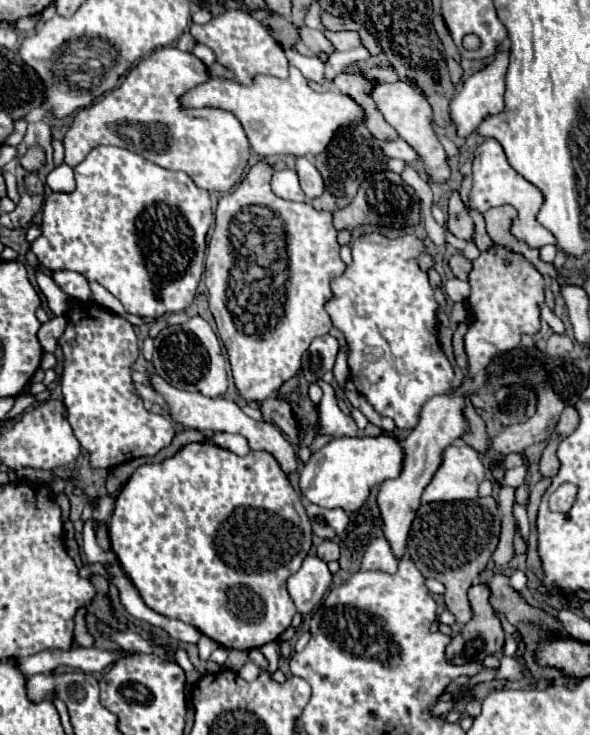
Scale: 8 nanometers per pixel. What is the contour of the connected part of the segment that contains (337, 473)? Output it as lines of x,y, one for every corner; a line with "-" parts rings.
380,435
380,437
338,437
316,451
310,461
300,471
300,491
302,495
320,507
326,509
344,509
348,513
358,511
370,489
380,485
386,479
394,479
400,475
404,451
400,441
394,437

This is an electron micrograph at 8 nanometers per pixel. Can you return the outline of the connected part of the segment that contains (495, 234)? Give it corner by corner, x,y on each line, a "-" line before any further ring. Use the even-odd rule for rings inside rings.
500,205
500,207
492,207
486,215
484,215
484,221
486,221
486,231
488,235
492,237
494,243
498,243
500,247
512,251
512,253
518,253
518,255
524,255
532,267
536,267
542,275
550,275
550,277
558,277
558,271
552,267
552,265
546,265
544,261
538,259
538,249
530,249
526,243
522,241
516,241
508,227
512,223
512,219
516,217
516,211
508,205

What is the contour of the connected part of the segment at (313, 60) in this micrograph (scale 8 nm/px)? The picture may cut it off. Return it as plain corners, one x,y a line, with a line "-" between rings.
296,49
286,51
286,57
288,57
288,63
292,67
300,69
306,79
316,81
316,83
322,83
324,87
332,87
330,83
324,83
324,63
318,57
304,57

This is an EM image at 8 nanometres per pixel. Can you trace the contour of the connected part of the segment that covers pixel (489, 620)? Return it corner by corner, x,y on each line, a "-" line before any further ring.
482,583
470,587
468,599
470,599
470,607
472,607
472,619
462,627
462,631
458,635
452,637
450,645
446,647
446,659
450,663
464,665
464,663
470,663
470,661
482,661
484,657
502,651
502,647
504,647
504,631
502,631
500,621
496,619
494,609
488,603
488,595
490,595
490,591

